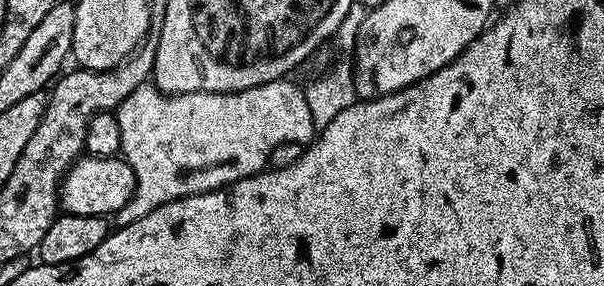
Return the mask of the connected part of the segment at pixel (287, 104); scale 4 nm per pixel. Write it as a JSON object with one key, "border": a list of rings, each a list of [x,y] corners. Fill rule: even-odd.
{"border":[[[289,78],[274,79],[264,85],[256,85],[243,91],[193,91],[187,95],[167,95],[158,90],[153,82],[147,81],[116,108],[120,125],[121,158],[132,169],[136,177],[136,189],[128,205],[112,217],[115,228],[142,219],[152,209],[189,195],[199,195],[205,191],[217,191],[228,183],[235,183],[249,175],[257,175],[270,162],[272,149],[281,143],[314,142],[316,128],[312,113],[308,109],[306,92],[301,86],[289,83]]]}

